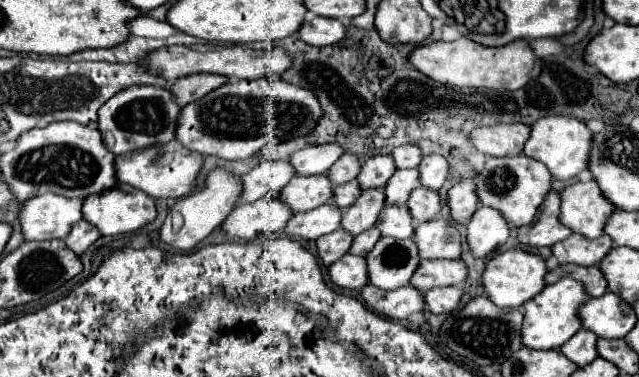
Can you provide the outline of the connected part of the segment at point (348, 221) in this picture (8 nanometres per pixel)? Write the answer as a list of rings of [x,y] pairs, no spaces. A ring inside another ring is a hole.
[[[381,189],[363,191],[361,197],[343,211],[343,229],[351,235],[359,235],[377,223],[377,215],[385,207],[385,193]]]

